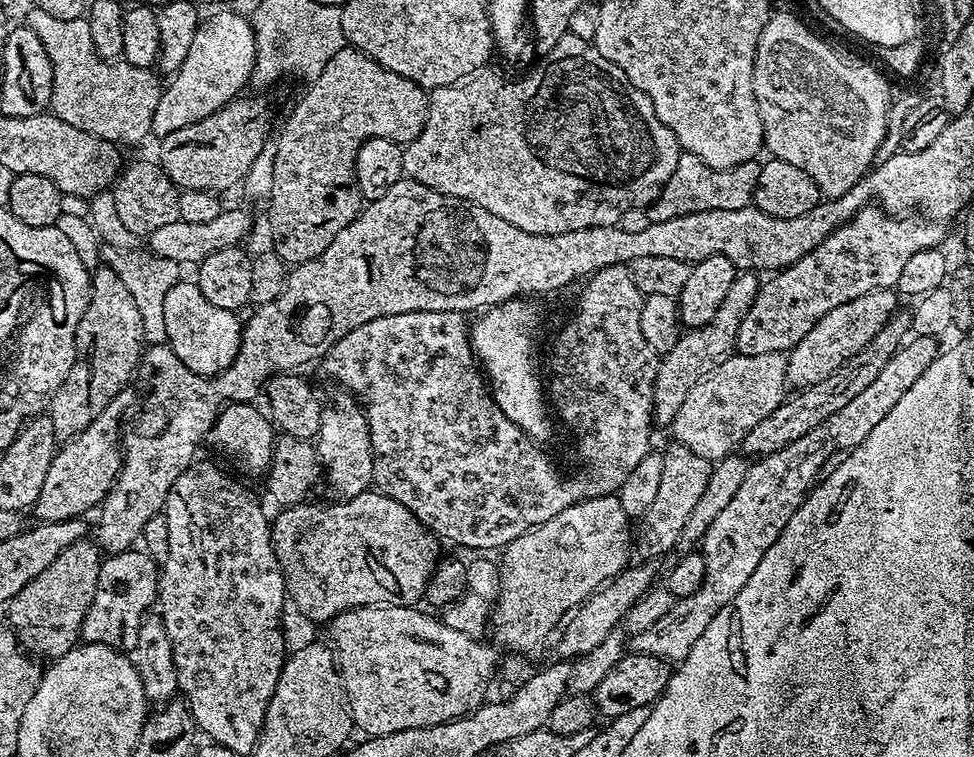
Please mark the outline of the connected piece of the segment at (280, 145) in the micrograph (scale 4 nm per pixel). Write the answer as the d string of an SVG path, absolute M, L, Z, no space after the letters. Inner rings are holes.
M351 46L338 50L338 54L334 54L334 58L330 58L330 62L326 62L326 66L322 66L322 74L318 74L318 78L311 81L305 88L308 89L305 90L304 97L293 106L292 113L289 114L288 121L285 122L284 129L280 132L280 138L274 145L276 157L274 158L272 191L266 200L268 203L268 228L272 231L271 251L281 256L284 263L289 266L310 262L310 258L321 256L326 250L326 246L330 246L330 242L334 242L334 238L338 238L338 234L342 234L342 230L346 230L346 226L350 226L350 222L354 222L354 218L360 213L362 197L356 181L356 159L362 145L370 138L386 138L401 146L408 144L414 138L418 138L418 134L422 134L422 128L426 126L426 118L428 117L429 93L425 88L410 82L410 78L402 78L402 74L394 74L394 70L386 70L378 62L374 62L374 58L370 58L366 53L359 52L358 49Z

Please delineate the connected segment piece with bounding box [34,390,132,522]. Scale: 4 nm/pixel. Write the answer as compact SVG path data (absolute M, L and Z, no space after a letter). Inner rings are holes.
M131 391L119 392L94 418L86 430L79 432L71 440L63 441L62 446L57 447L56 457L50 462L50 470L46 473L46 482L42 482L42 494L38 494L34 505L35 519L43 522L58 522L59 520L74 520L83 517L83 512L95 509L104 500L120 472L122 463L122 423L120 419L124 411L132 404Z

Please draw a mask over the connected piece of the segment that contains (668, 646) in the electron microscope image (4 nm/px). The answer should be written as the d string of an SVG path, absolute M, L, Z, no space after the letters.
M912 336L901 348L882 366L882 371L878 373L878 378L854 398L854 402L849 402L847 406L842 406L838 414L830 414L822 426L814 426L810 434L802 434L798 442L790 442L782 450L778 450L769 456L761 456L749 467L746 474L746 482L738 486L738 494L730 498L730 502L710 522L710 530L706 530L702 541L702 551L706 562L706 578L694 594L686 598L676 600L672 605L670 614L663 618L658 618L654 626L647 630L635 633L630 640L630 648L633 653L650 654L669 662L679 662L685 660L690 654L690 646L706 634L706 626L710 626L710 618L722 610L736 597L738 590L750 582L750 574L754 574L754 569L758 567L758 562L762 562L762 554L778 542L786 522L794 518L794 510L803 502L810 489L817 483L818 475L816 471L831 458L835 452L847 454L852 449L857 448L894 410L894 405L902 399L902 394L922 378L926 371L926 366L934 362L938 355L937 337L934 336Z

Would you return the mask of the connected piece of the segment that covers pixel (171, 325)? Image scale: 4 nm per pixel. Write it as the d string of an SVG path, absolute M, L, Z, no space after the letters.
M181 279L166 294L163 317L166 322L167 346L180 359L182 366L194 370L194 374L218 376L234 362L240 349L242 320L239 320L236 312L222 310L222 306L206 302L202 290L191 279Z

